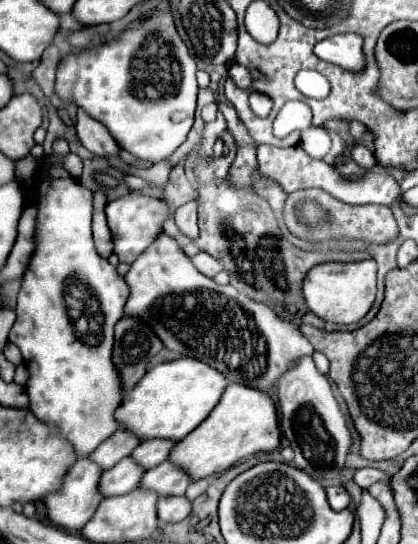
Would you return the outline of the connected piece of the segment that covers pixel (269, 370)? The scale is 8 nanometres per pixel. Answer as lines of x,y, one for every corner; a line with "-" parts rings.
164,233
144,251
144,255
140,255
132,263
132,269
126,275
126,283
130,287
130,299
124,309
126,315
136,315
148,321
154,333
158,333
158,337
170,351
212,365
214,369
224,373
226,379
232,383
242,383
260,391
270,391
278,381
280,373
288,369
288,361
296,361
296,357
314,353
312,343
302,335
300,325
280,319
268,305
250,299
236,287
222,287
214,279
202,275
194,267
192,259
182,251
182,247

